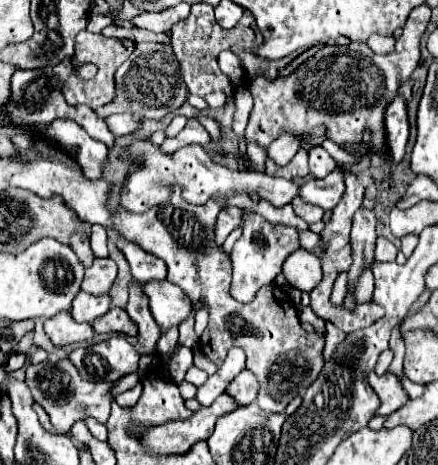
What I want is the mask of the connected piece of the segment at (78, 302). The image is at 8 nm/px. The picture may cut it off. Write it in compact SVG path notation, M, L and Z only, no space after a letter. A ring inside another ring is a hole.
M79 292L71 304L71 316L75 322L93 322L101 314L105 314L111 306L111 298L105 294L103 298L95 298L91 294Z

